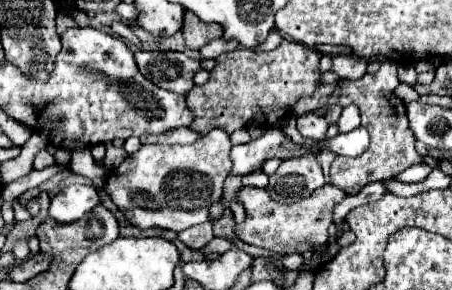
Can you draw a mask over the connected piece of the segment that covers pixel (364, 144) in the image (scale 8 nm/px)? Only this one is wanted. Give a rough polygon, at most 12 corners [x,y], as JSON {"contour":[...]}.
{"contour":[[363,126],[321,140],[315,148],[331,148],[341,156],[359,156],[369,148]]}

